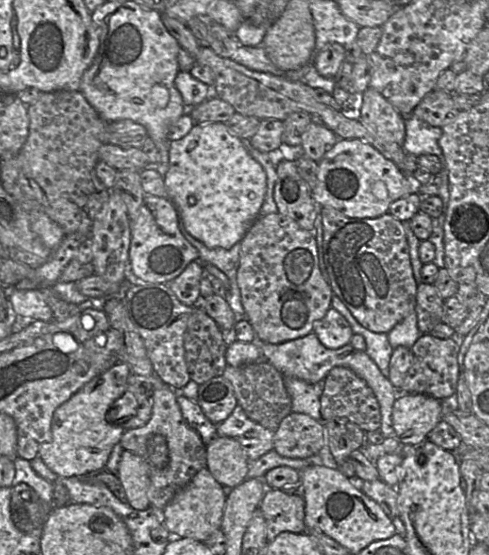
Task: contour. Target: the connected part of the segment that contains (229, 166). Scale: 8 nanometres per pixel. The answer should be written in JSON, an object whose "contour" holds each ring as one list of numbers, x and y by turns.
{"contour":[[225,123,194,124,183,138,171,141,164,184,186,231,208,248,223,249,241,242,259,217,267,189,263,167]]}

